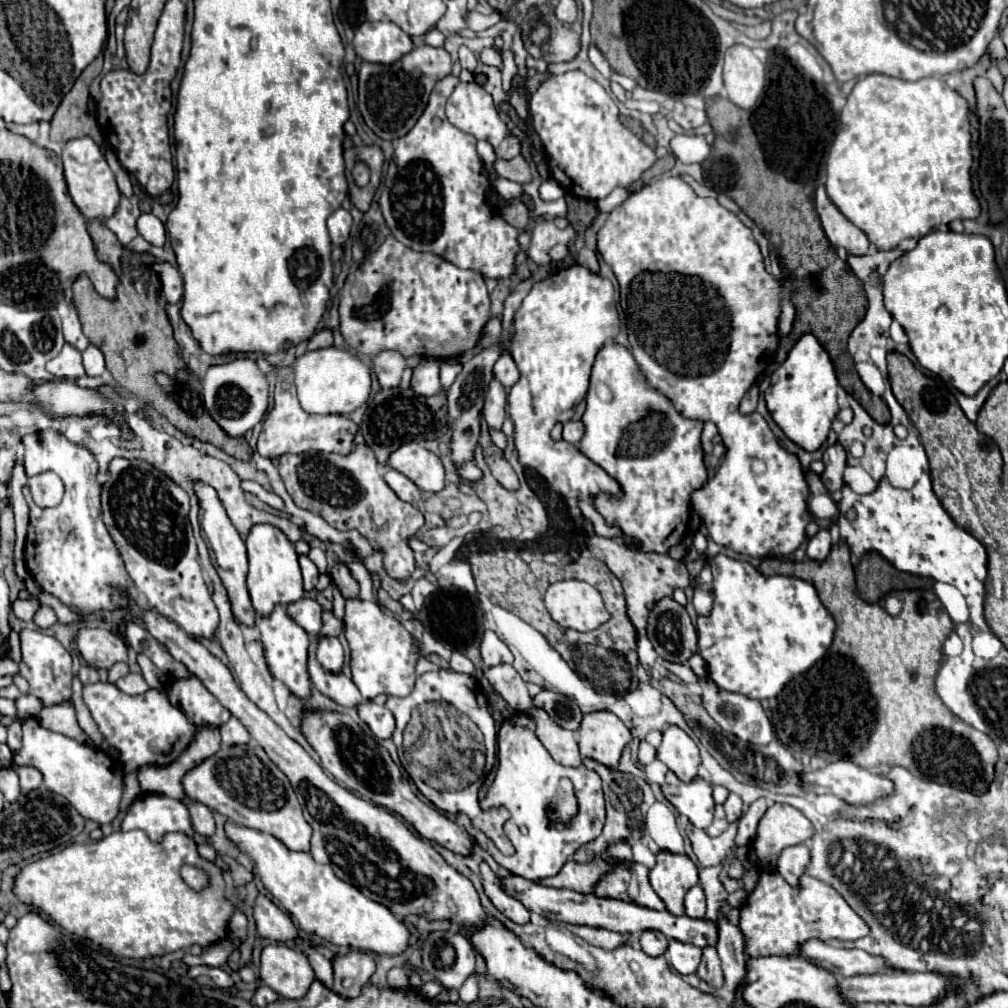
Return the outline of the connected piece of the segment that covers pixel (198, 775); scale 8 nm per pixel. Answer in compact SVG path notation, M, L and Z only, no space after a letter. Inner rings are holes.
M231 745L219 749L215 755L207 757L185 773L183 789L189 799L219 811L239 825L271 833L291 851L309 851L313 829L299 809L297 795L285 773L267 757L259 745Z

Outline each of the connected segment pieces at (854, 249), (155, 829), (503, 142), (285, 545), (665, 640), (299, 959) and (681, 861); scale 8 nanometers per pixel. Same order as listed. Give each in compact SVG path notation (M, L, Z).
M823 185L817 187L815 191L815 209L819 213L823 231L831 243L831 247L843 255L843 259L851 255L867 255L869 251L869 241L861 229L851 225L835 205L831 205Z
M141 793L129 807L121 831L141 829L151 841L161 841L165 833L179 831L189 837L195 835L189 809L183 801L159 793Z
M461 81L461 83L453 89L451 97L447 99L447 119L449 119L455 127L459 127L461 131L473 133L477 139L489 141L489 143L495 147L497 157L501 157L501 159L511 159L511 157L519 155L519 147L521 147L521 145L519 145L519 139L513 137L513 135L509 135L505 123L499 119L499 113L497 113L495 105L493 105L491 95L489 95L481 85L477 85L477 83L463 83L463 81Z
M255 525L247 537L247 557L249 557L249 573L247 573L247 589L251 603L261 617L269 617L275 605L289 605L303 597L303 581L301 569L297 563L297 553L293 543L275 529L273 525Z
M669 597L651 609L647 637L657 655L671 663L687 663L697 653L697 635L687 611Z
M267 945L261 951L261 981L285 999L301 999L315 979L315 973L297 949Z
M661 851L657 855L657 865L649 873L649 879L667 911L673 915L683 915L683 897L691 887L699 885L699 871L687 855Z

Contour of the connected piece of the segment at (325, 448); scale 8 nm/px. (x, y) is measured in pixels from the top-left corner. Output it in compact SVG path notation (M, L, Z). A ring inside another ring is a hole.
M281 367L277 369L277 383L275 383L275 407L269 411L267 419L263 421L263 429L257 441L257 451L263 457L275 459L285 453L301 454L306 451L310 453L339 453L349 455L353 449L353 439L357 433L357 425L345 417L345 415L311 415L305 413L297 401L295 383L293 383L293 367Z

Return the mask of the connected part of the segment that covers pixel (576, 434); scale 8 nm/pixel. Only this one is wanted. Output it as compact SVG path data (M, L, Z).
M567 421L567 423L563 425L563 439L565 439L567 443L577 445L577 443L581 441L583 433L585 433L585 427L583 427L581 421Z

